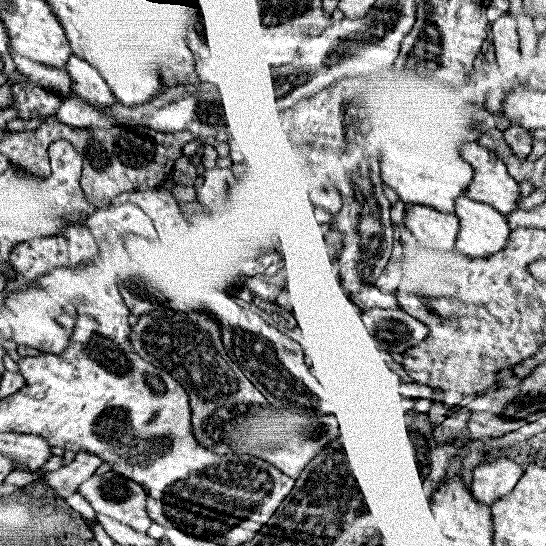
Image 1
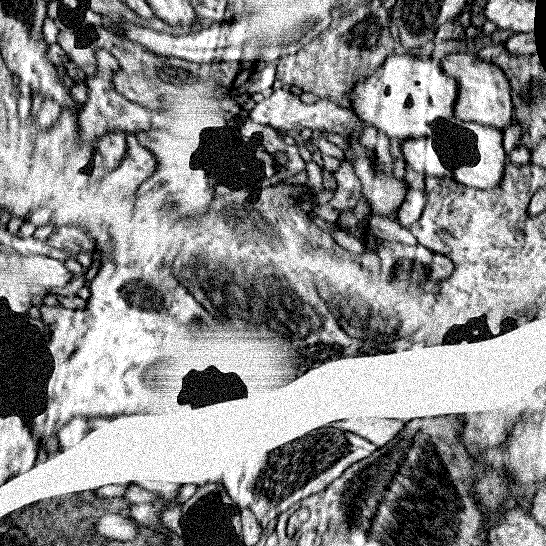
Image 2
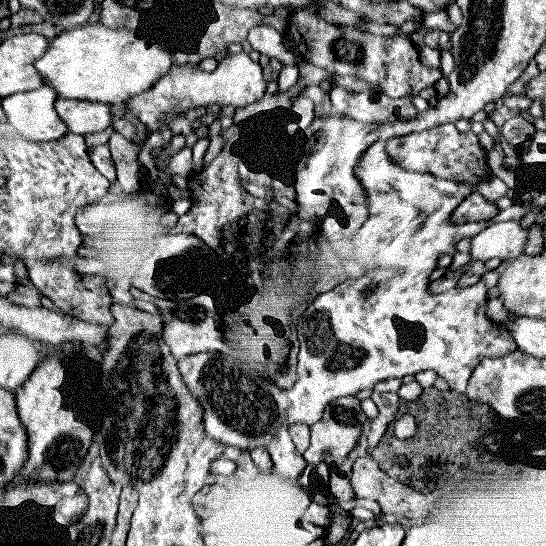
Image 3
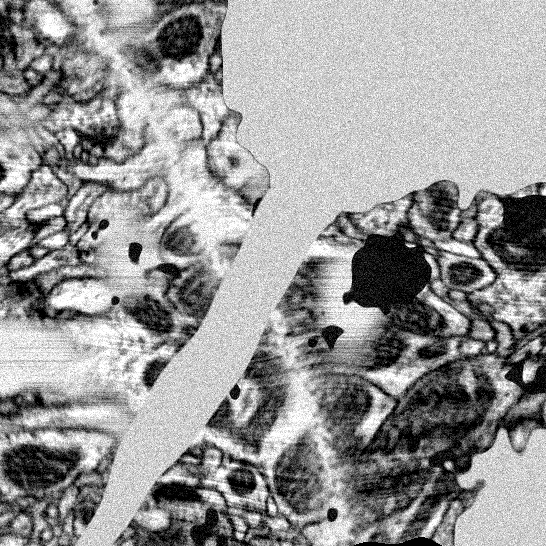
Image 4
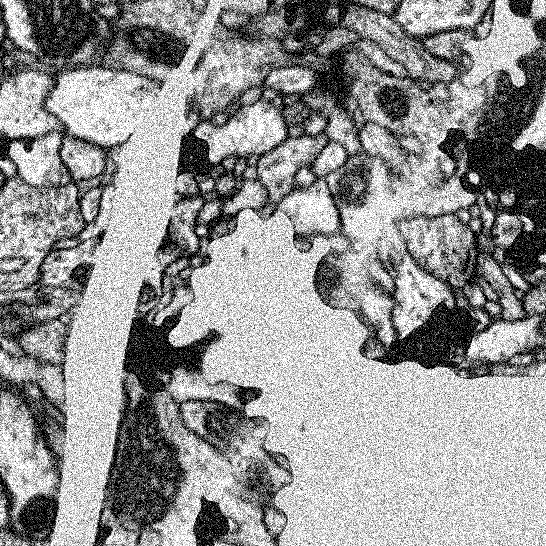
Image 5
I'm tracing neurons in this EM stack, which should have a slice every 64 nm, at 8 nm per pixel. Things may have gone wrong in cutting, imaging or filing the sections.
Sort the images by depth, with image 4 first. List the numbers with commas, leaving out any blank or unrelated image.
4, 1, 2, 3, 5

